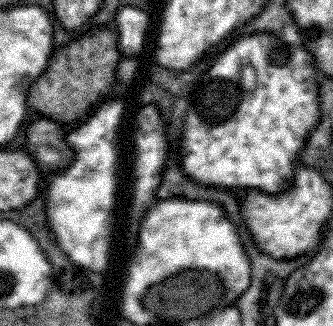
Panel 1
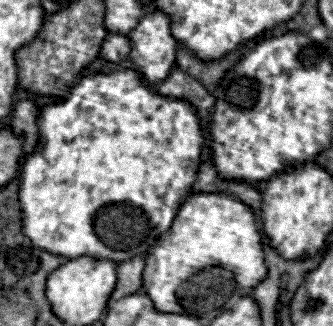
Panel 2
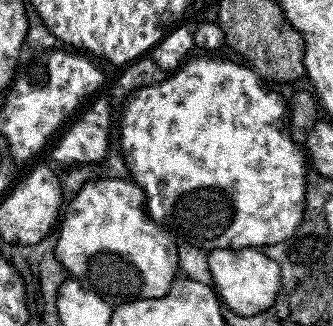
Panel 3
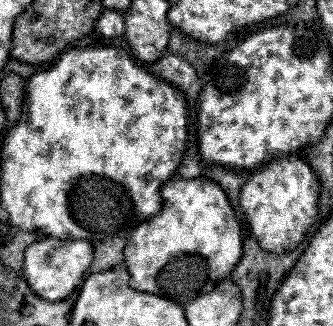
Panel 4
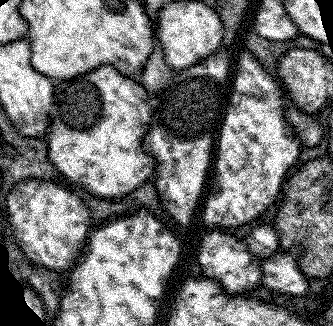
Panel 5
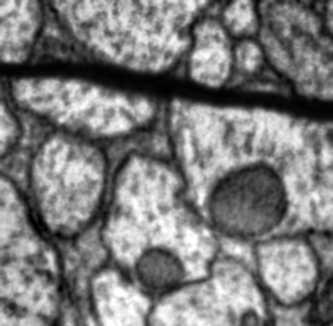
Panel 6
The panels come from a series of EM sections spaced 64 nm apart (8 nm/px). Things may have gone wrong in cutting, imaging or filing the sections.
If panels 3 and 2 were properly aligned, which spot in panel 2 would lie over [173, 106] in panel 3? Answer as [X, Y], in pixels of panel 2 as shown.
[148, 119]

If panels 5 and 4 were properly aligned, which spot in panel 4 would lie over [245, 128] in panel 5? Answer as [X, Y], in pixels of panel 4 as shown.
[55, 125]

